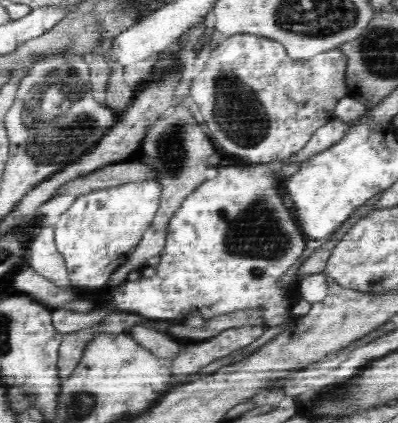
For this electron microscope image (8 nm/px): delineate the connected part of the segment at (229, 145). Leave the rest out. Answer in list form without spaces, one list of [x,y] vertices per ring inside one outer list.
[[[236,33],[232,37],[226,38],[216,47],[216,50],[212,52],[210,58],[205,63],[204,70],[194,77],[191,86],[191,96],[199,118],[208,127],[213,145],[218,150],[224,150],[233,154],[238,159],[242,159],[242,161],[250,161],[254,164],[267,164],[276,160],[290,159],[290,157],[296,155],[298,151],[301,151],[302,148],[308,145],[316,130],[320,129],[320,127],[325,127],[331,120],[336,118],[335,105],[342,97],[348,96],[345,77],[346,69],[347,58],[343,56],[343,52],[339,48],[319,54],[310,60],[294,61],[287,56],[286,49],[279,41],[252,33]]]

